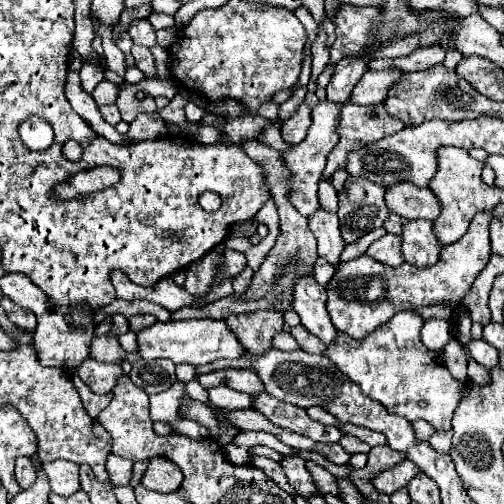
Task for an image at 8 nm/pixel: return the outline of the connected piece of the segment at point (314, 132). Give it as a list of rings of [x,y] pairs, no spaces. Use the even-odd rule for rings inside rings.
[[[318,102],[316,108],[312,110],[312,124],[308,128],[306,138],[296,144],[290,146],[288,150],[280,152],[282,164],[290,174],[290,194],[288,194],[288,202],[302,214],[302,216],[310,216],[316,208],[318,208],[318,180],[322,178],[322,170],[326,164],[326,154],[332,150],[332,146],[336,144],[338,136],[336,136],[336,124],[338,124],[338,114],[340,114],[342,106],[336,106],[332,102]]]

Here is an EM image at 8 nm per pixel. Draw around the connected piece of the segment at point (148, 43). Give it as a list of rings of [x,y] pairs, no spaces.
[[[138,20],[138,22],[132,22],[130,26],[130,36],[134,40],[134,44],[140,44],[140,46],[146,46],[146,48],[152,48],[156,46],[156,32],[154,28],[148,24],[148,20]]]

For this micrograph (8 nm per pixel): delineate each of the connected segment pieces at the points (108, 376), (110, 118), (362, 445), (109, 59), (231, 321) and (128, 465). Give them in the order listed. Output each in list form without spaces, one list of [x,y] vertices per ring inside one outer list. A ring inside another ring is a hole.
[[[86,358],[76,374],[86,382],[86,386],[98,394],[106,394],[116,386],[118,376],[122,376],[122,368],[118,364],[104,364],[94,358]]]
[[[116,104],[102,106],[102,108],[100,108],[100,114],[102,114],[102,118],[104,118],[108,124],[112,124],[112,126],[116,126],[116,124],[122,120],[122,118],[120,118],[120,110],[118,110]]]
[[[344,434],[342,436],[342,440],[340,440],[340,444],[342,444],[342,448],[346,450],[346,452],[350,452],[350,454],[358,454],[358,452],[370,452],[370,446],[366,444],[366,442],[362,442],[362,440],[358,440],[356,436],[348,436],[348,434]]]
[[[94,24],[94,30],[96,30],[96,34],[102,38],[102,48],[104,48],[106,66],[108,66],[110,70],[114,70],[118,76],[124,76],[126,62],[124,62],[122,50],[112,42],[112,28],[100,28],[98,24]]]
[[[276,308],[228,316],[224,318],[224,322],[248,352],[266,352],[270,348],[272,336],[280,332],[284,324],[282,312]]]
[[[110,454],[106,468],[108,468],[112,484],[116,484],[116,486],[124,486],[132,478],[132,460],[128,460],[128,458],[120,458],[120,456]]]

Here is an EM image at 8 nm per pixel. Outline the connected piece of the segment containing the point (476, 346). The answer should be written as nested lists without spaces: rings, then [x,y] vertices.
[[[472,340],[468,344],[468,350],[478,364],[482,364],[486,368],[498,366],[498,350],[492,344],[488,344],[486,340]]]

